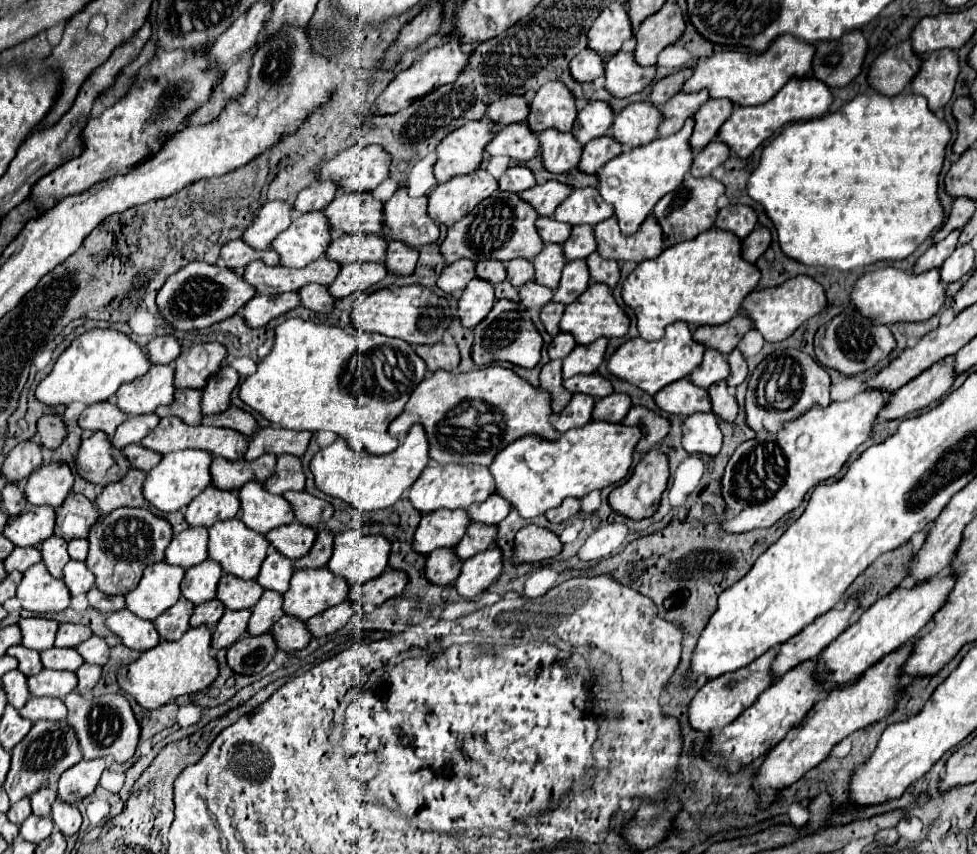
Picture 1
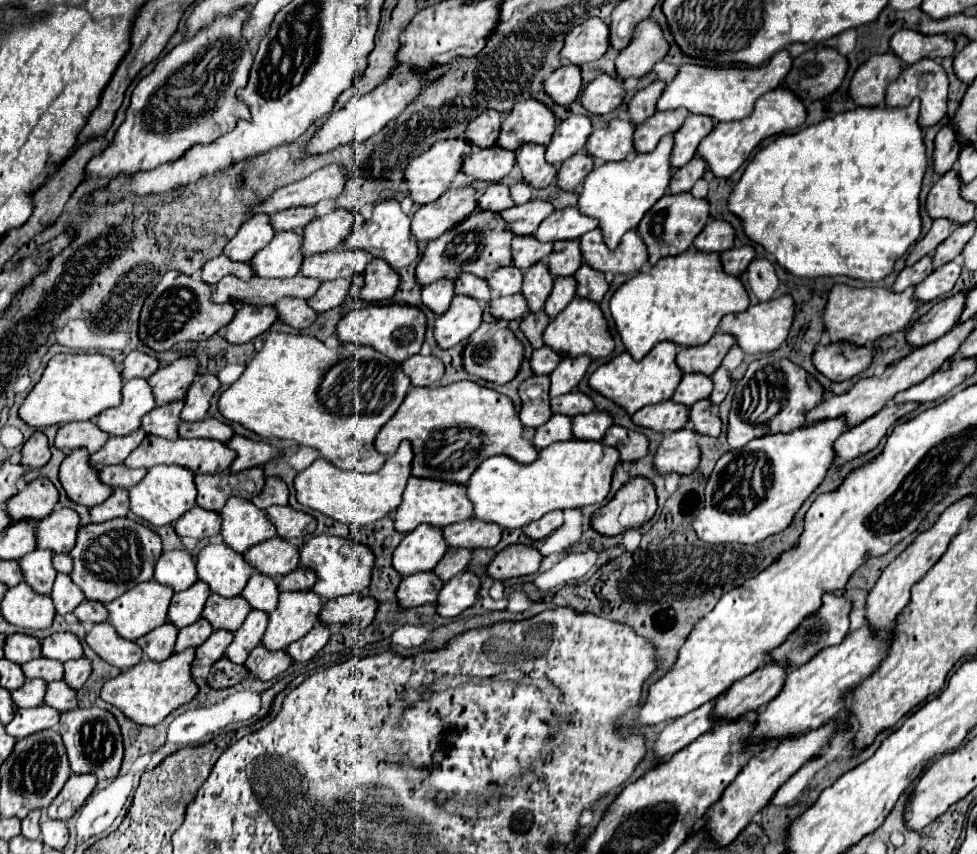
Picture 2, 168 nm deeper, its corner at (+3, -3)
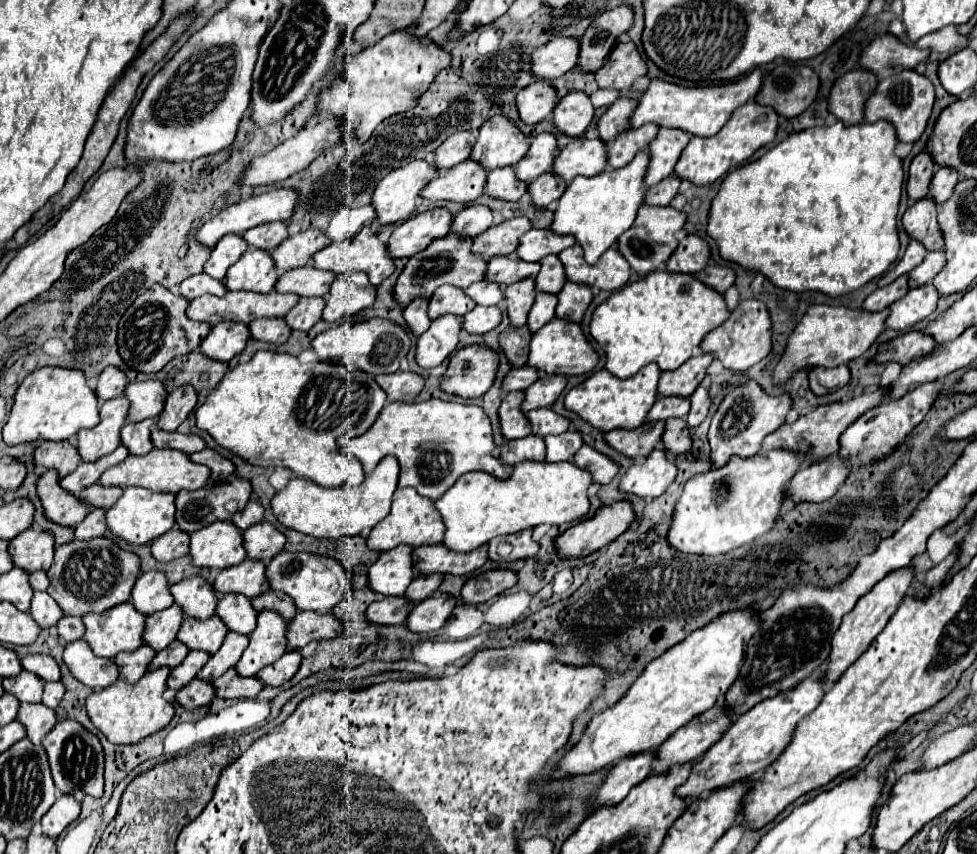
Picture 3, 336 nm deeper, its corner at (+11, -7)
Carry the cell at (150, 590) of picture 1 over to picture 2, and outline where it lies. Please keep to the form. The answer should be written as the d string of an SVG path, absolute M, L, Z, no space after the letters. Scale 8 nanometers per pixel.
M156 580L142 582L142 584L134 586L130 592L122 594L118 600L112 600L106 606L108 612L110 612L108 620L114 624L114 628L118 628L120 636L124 636L128 640L136 640L136 638L144 636L146 632L150 632L156 626L160 626L160 624L166 622L166 612L168 612L172 594L174 594L174 590L170 586L166 588L166 584L158 584Z

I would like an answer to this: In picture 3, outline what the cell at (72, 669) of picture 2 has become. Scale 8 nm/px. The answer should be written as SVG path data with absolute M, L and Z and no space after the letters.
M62 682L44 684L44 694L42 694L42 700L40 700L40 702L54 710L54 708L60 704L62 696L64 696L64 686L62 686Z

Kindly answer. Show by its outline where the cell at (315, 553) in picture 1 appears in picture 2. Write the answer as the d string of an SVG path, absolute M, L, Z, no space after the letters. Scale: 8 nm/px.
M298 566L294 572L282 576L280 580L280 592L292 592L292 590L308 590L312 588L316 582L316 574L314 570L306 568L306 566Z

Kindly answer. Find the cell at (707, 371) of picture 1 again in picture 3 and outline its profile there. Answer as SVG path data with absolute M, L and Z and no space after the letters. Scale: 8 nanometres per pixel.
M658 398L652 406L652 410L646 416L646 422L658 422L658 420L668 420L668 418L684 418L690 410L688 400L674 400L670 398Z

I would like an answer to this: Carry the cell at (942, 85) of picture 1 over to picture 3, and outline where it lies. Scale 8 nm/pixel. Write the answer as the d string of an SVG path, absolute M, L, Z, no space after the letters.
M902 70L890 78L878 82L876 90L870 94L864 106L864 122L886 120L896 128L896 136L900 142L916 142L930 118L934 104L934 86L926 76L916 74L914 70Z

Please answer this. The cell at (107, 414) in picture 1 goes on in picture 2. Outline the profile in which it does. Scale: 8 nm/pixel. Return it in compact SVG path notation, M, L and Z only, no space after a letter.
M82 420L82 422L70 422L64 424L58 434L54 444L62 450L74 450L74 448L88 448L88 452L98 452L106 442L110 434L100 430L94 420Z

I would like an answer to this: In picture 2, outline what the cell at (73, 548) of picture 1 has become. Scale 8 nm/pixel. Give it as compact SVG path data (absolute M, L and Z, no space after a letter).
M56 554L52 562L54 562L54 568L56 568L58 572L66 572L66 574L70 574L72 568L74 568L74 560L72 560L70 554Z

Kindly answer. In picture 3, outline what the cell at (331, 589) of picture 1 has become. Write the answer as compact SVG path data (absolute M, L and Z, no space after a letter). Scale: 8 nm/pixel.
M260 612L256 630L248 636L248 648L238 660L236 674L246 678L254 676L268 664L274 664L286 652L286 624L276 612Z

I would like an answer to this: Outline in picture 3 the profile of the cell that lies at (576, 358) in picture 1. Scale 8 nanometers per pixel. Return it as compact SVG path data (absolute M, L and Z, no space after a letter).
M540 376L524 394L524 402L520 406L522 412L534 410L534 408L548 408L556 402L556 398L562 394L566 386L564 376Z

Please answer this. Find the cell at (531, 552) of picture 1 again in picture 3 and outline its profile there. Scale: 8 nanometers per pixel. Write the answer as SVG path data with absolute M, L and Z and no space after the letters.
M488 570L484 574L472 576L464 586L462 586L462 602L464 604L484 604L490 598L502 594L504 590L512 588L516 584L516 574L510 570Z

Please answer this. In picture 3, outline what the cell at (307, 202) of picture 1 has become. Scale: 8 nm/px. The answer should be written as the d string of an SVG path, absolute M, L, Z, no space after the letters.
M284 222L260 224L260 226L254 226L242 234L242 238L246 240L248 246L260 248L266 252L272 252L282 240L286 240L286 236L288 236L288 230L286 230Z

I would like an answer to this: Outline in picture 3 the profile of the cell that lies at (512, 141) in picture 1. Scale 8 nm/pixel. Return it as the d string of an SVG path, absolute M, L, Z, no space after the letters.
M464 160L458 166L452 166L448 170L442 170L420 194L424 200L428 202L440 202L440 200L452 200L452 202L460 202L460 204L468 204L474 202L482 192L482 184L486 182L486 170L480 164L474 164L472 160Z

